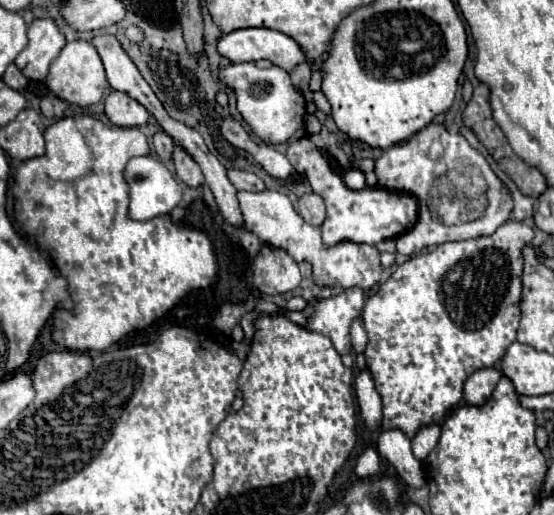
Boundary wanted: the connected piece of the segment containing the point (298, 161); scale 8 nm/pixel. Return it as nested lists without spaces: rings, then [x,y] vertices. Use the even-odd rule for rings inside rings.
[[[308,138],[292,142],[288,146],[286,158],[290,160],[296,172],[304,174],[310,180],[312,192],[316,192],[326,204],[326,220],[322,224],[322,240],[326,246],[334,246],[342,240],[378,244],[380,240],[402,234],[416,222],[418,212],[414,196],[402,192],[388,192],[384,188],[364,188],[364,190],[348,188],[344,180],[330,170],[326,158]]]

